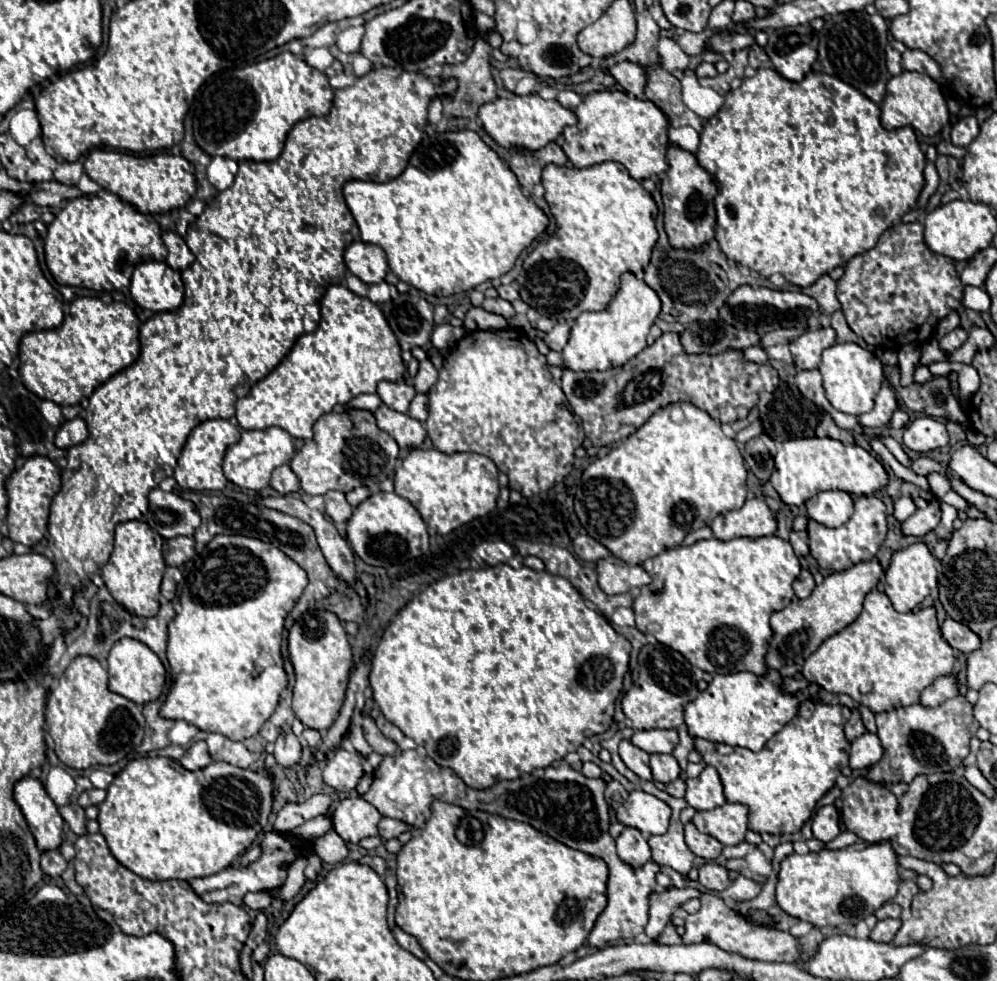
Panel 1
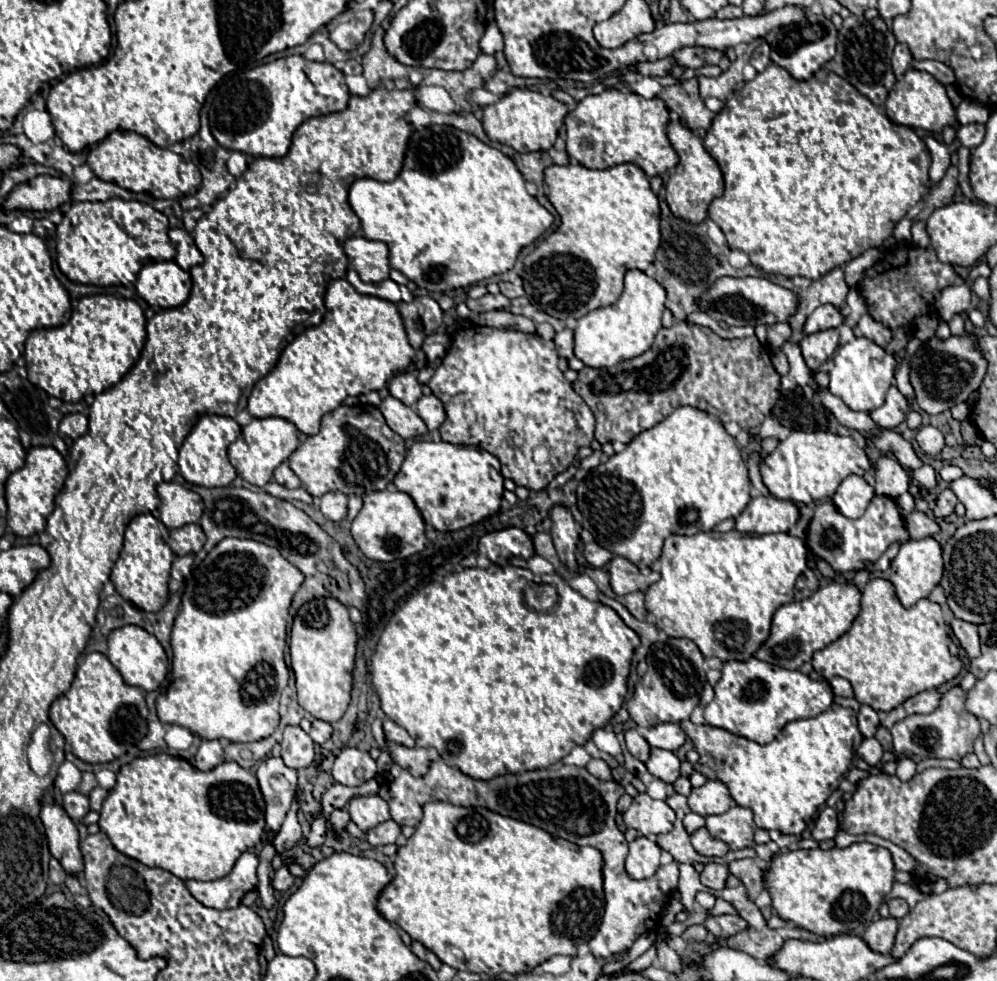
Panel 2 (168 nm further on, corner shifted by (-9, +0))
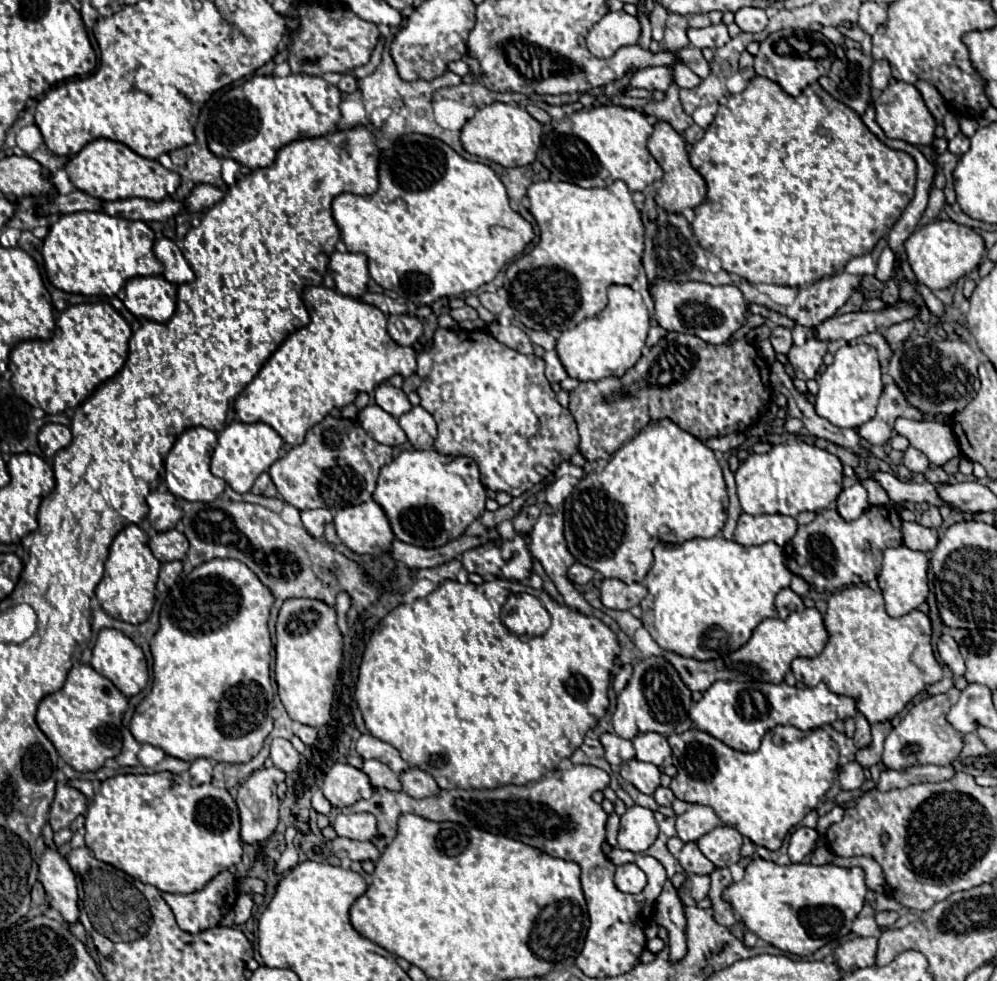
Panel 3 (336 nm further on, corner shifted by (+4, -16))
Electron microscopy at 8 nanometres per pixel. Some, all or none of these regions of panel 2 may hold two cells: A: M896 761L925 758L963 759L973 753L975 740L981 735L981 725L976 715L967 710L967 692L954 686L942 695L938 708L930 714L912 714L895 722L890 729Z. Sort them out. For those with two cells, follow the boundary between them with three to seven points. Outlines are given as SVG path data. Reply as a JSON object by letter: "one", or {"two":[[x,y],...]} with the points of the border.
{"A":"one"}

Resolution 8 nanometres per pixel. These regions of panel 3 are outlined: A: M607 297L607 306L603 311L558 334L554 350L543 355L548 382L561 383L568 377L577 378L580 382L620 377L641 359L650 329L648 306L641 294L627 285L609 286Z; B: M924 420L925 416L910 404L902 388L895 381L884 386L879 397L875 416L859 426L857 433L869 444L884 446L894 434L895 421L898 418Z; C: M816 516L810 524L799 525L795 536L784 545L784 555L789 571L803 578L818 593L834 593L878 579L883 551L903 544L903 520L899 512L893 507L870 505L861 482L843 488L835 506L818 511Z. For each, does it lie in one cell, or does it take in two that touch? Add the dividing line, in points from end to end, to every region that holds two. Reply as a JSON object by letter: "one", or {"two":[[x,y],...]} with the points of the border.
{"A":{"two":[[554,349],[560,363],[568,376]]},"B":"one","C":{"two":[[870,505],[857,517],[849,520],[843,518],[835,506]]}}

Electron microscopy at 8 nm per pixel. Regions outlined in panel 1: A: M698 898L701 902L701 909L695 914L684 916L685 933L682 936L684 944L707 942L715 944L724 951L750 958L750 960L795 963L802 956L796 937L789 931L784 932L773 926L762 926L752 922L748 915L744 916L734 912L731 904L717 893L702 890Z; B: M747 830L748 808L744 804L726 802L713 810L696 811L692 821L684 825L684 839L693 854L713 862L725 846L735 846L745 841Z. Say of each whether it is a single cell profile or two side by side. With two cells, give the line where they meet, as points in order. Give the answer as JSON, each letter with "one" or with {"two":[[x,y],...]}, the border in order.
{"A":"one","B":{"two":[[692,821],[702,833],[712,835],[723,847]]}}

